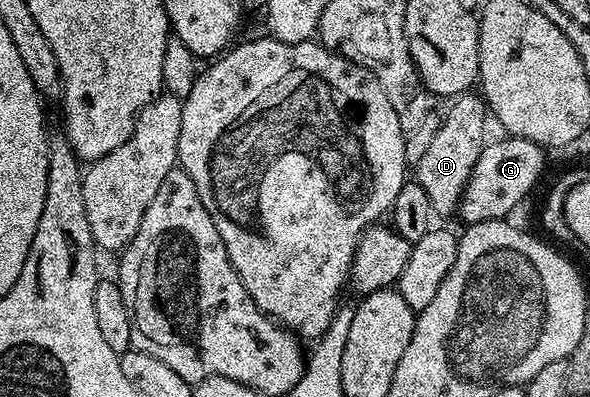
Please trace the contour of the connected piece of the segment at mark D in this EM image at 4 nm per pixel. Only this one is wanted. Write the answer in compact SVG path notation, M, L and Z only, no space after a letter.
M465 93L453 103L456 104L449 109L448 116L425 145L414 175L415 182L426 189L426 197L430 197L430 205L437 216L448 215L451 211L453 214L459 208L474 165L478 165L478 157L486 146L484 122L490 119L490 112L479 94Z

